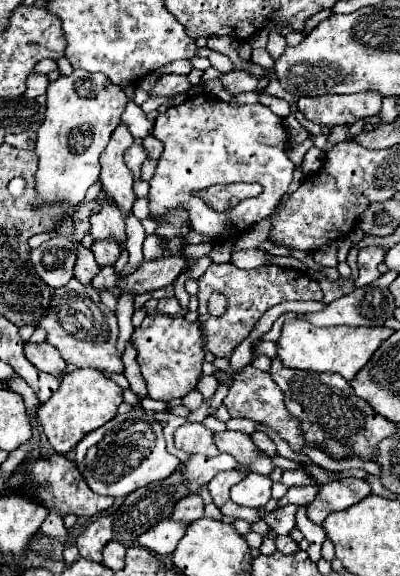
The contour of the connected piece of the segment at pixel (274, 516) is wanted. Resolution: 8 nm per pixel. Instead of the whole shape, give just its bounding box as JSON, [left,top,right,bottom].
[258,504,298,536]

